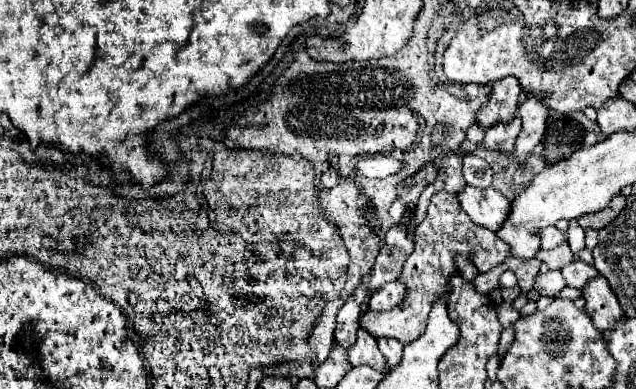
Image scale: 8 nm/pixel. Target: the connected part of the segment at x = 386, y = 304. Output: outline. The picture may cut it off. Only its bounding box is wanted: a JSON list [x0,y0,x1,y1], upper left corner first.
[370,281,406,311]

